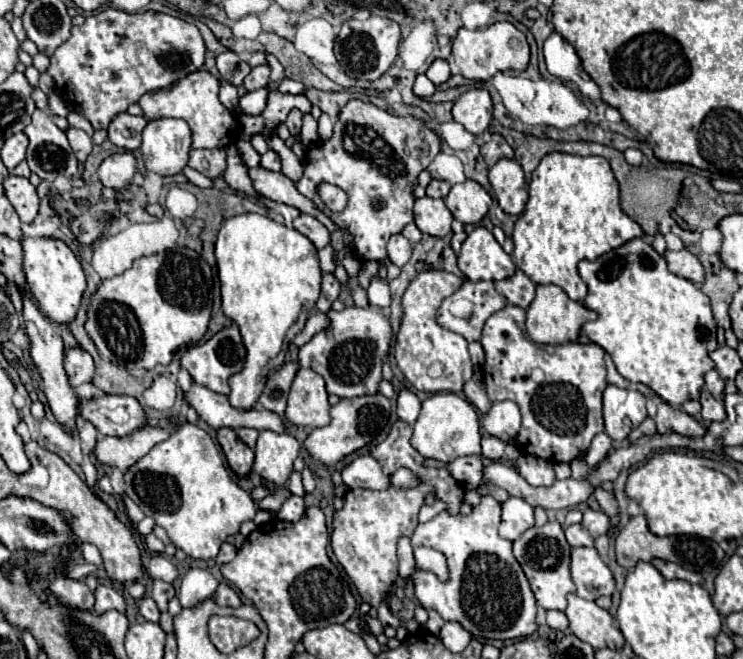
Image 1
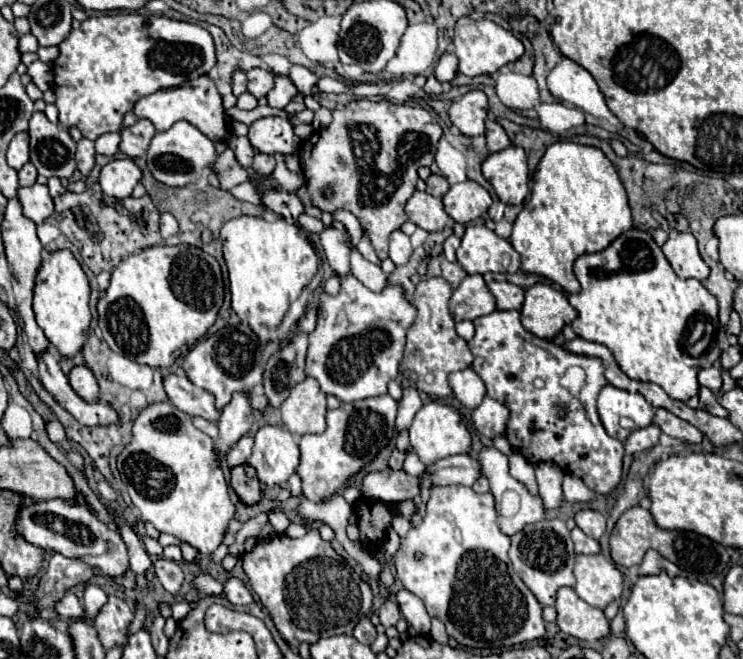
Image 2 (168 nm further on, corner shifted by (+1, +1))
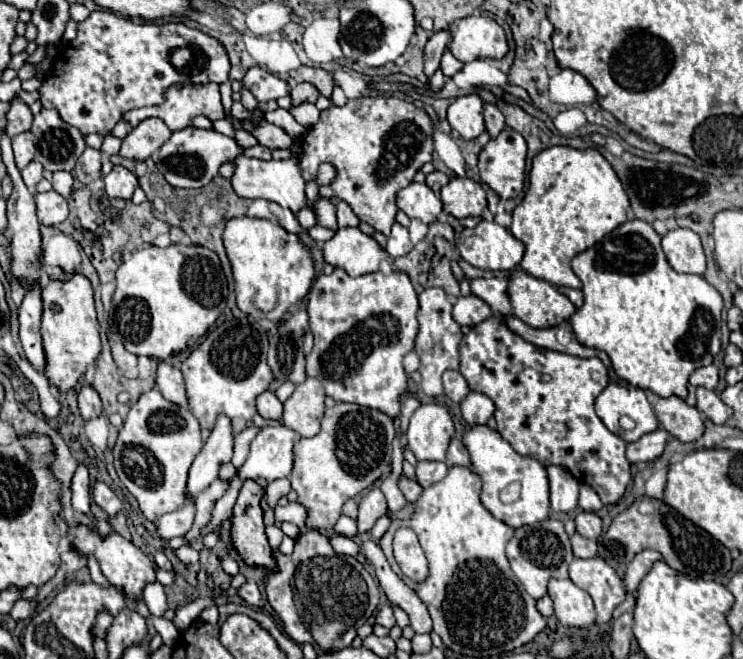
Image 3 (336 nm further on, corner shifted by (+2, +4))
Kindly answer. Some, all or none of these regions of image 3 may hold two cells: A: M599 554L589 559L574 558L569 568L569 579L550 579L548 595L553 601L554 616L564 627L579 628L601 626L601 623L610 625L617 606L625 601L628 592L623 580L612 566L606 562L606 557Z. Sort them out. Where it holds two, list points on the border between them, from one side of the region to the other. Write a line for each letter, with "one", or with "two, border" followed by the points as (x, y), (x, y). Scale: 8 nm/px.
A: two, border (569, 579), (592, 599), (596, 614), (596, 625)

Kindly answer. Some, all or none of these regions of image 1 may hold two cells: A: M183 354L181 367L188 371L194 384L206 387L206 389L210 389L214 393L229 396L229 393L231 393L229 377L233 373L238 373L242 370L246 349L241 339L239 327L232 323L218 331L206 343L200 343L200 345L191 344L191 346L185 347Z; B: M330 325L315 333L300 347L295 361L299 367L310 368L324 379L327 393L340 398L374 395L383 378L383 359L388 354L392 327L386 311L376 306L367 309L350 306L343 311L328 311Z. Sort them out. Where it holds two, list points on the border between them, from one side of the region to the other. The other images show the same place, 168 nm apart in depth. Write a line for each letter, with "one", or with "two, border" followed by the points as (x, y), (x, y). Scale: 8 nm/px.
A: one
B: one

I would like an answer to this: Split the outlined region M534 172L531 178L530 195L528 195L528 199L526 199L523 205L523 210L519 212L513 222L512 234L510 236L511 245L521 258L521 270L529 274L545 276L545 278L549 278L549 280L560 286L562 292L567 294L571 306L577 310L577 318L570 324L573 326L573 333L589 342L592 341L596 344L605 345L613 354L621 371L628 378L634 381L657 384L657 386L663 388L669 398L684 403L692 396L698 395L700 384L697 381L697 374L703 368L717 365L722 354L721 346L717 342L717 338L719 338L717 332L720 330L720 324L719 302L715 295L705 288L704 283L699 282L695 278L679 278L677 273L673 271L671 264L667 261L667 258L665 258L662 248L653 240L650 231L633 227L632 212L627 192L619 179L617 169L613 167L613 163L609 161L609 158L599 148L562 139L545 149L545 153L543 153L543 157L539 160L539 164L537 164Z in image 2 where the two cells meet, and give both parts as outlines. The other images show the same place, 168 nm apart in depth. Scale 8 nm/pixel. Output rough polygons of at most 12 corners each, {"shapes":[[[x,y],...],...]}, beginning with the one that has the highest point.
{"shapes":[[[599,148],[545,149],[513,222],[521,270],[580,292],[582,254],[633,227]],[[650,231],[579,256],[573,333],[684,403],[719,302]]]}

